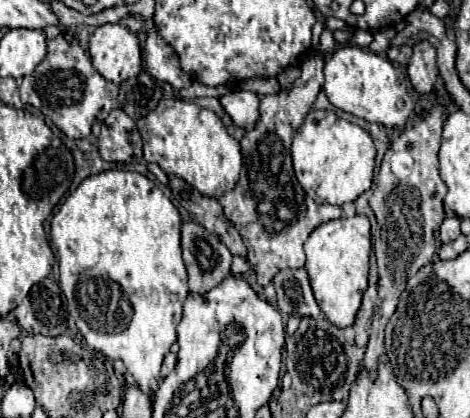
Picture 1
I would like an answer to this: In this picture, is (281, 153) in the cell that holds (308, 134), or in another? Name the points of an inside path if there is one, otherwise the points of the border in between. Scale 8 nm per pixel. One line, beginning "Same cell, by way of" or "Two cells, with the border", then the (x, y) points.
Two cells, with the border (312, 108), (304, 120), (303, 126), (295, 133), (291, 145), (295, 177), (305, 190), (306, 196), (311, 197), (315, 203), (341, 206)

